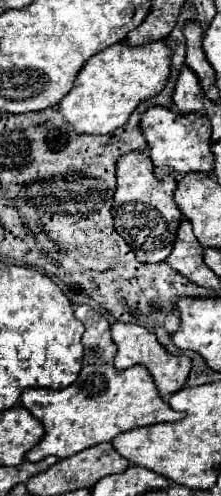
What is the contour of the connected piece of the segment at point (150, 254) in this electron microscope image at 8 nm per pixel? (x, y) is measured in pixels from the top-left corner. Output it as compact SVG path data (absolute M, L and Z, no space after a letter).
M129 152L117 162L117 190L113 196L113 220L115 230L135 250L139 262L163 262L175 242L175 232L181 222L181 212L173 202L173 190L177 182L173 178L157 180L149 152Z

